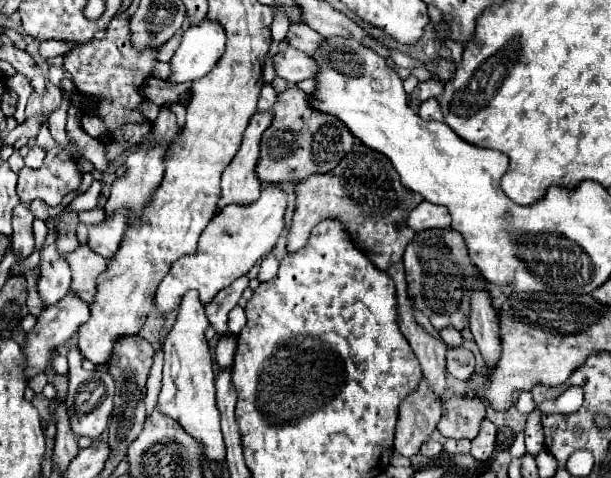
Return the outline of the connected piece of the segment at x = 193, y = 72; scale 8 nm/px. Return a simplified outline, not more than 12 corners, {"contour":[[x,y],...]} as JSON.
{"contour":[[203,18],[171,58],[171,82],[209,74],[225,50],[225,30]]}

